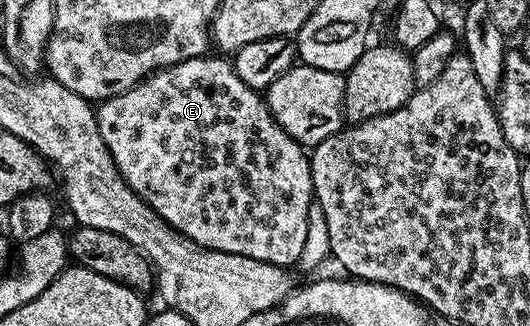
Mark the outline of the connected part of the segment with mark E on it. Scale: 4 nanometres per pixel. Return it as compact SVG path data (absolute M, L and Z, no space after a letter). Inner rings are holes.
M205 55L186 59L177 65L159 69L151 73L134 87L122 91L118 95L108 97L99 102L96 109L98 131L122 175L136 194L166 222L171 229L177 229L181 235L190 238L207 249L222 251L230 255L246 255L250 259L258 259L262 263L292 267L302 255L302 247L306 247L306 227L310 207L314 204L312 191L312 163L305 146L299 145L293 137L286 135L282 127L272 118L268 110L267 100L257 90L251 89L242 79L238 79L233 62L223 56Z

